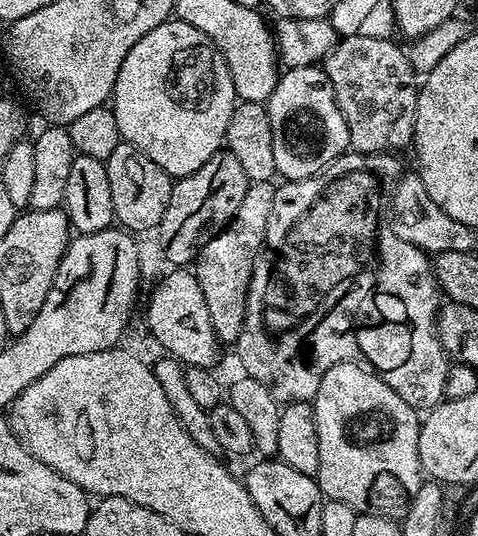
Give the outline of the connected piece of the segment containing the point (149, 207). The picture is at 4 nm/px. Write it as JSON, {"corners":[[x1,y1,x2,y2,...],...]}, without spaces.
{"corners":[[124,142,115,146,115,151,104,162,107,183,111,186,114,221,134,234,145,232,148,228,156,229,167,210,167,202,171,202,174,177,167,175,159,166,155,166,155,162,147,158,147,154]]}

